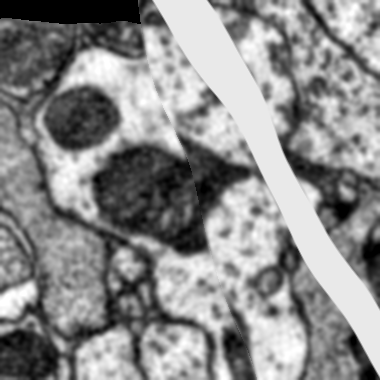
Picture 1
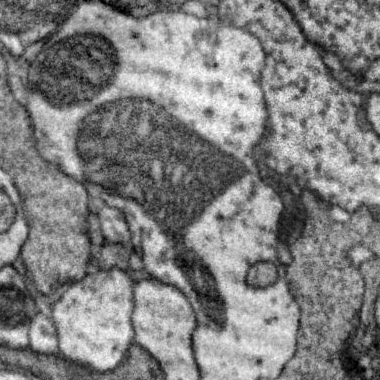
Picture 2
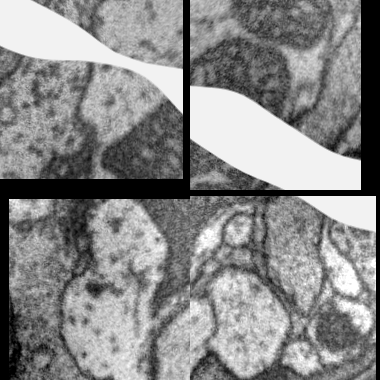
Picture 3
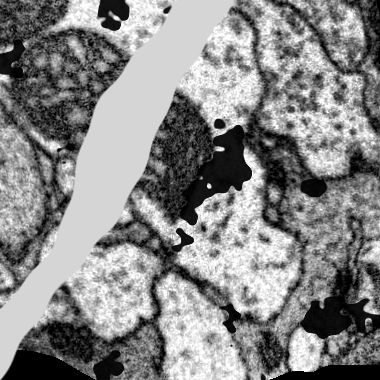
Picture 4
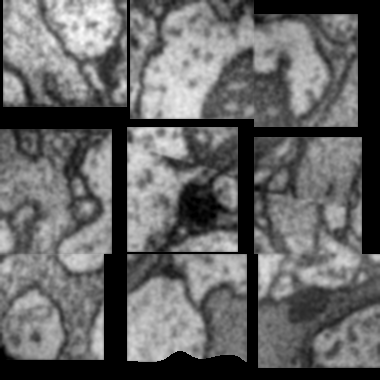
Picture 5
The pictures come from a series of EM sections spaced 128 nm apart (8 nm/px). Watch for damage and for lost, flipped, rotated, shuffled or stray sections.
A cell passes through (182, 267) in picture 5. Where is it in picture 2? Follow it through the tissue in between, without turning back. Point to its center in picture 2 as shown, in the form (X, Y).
(93, 319)

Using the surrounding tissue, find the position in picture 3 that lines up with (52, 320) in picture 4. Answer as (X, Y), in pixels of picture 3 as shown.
(293, 360)

